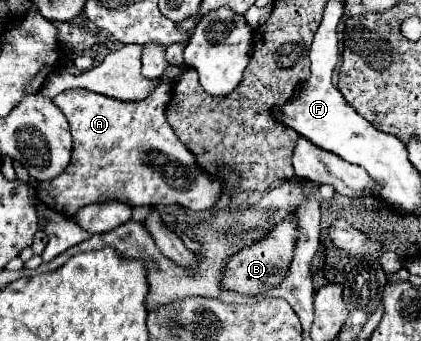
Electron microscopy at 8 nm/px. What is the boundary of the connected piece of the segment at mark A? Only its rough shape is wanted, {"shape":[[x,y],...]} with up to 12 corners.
{"shape":[[54,98],[72,160],[38,184],[62,216],[108,202],[208,210],[222,184],[164,112],[120,102]]}

